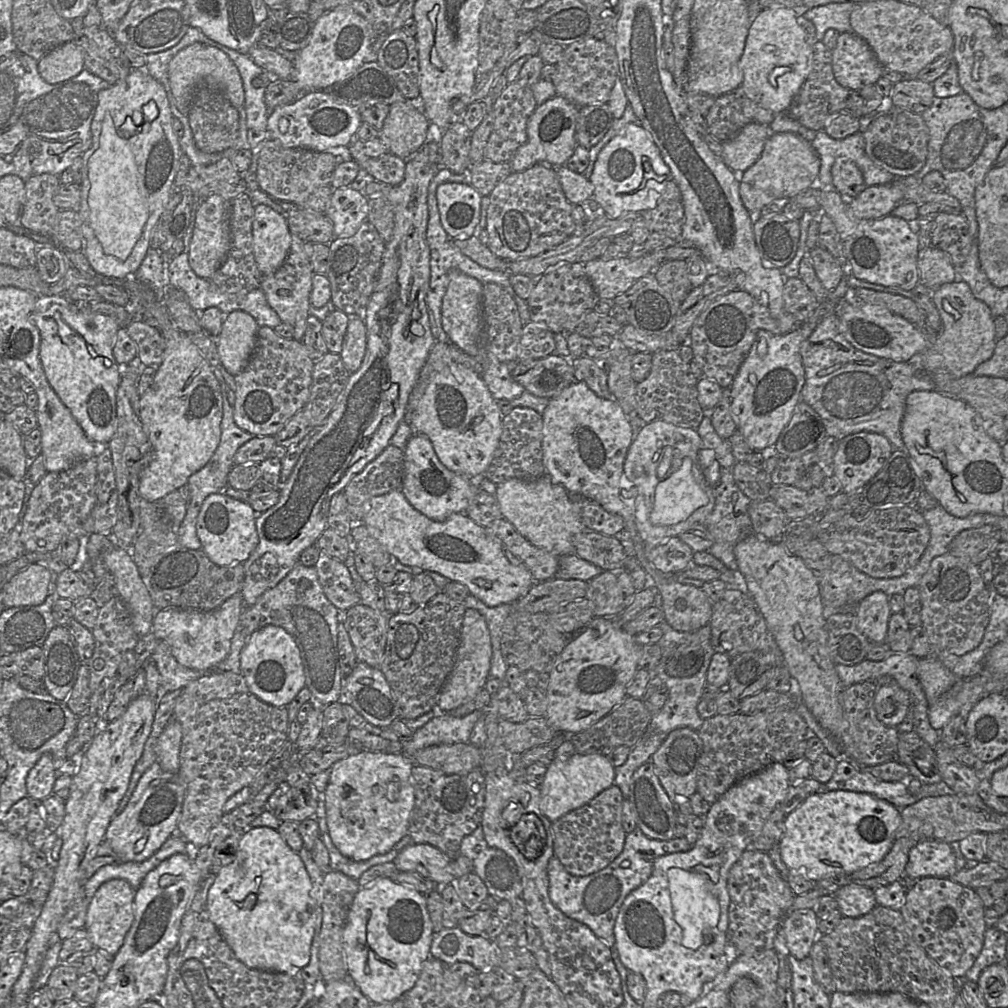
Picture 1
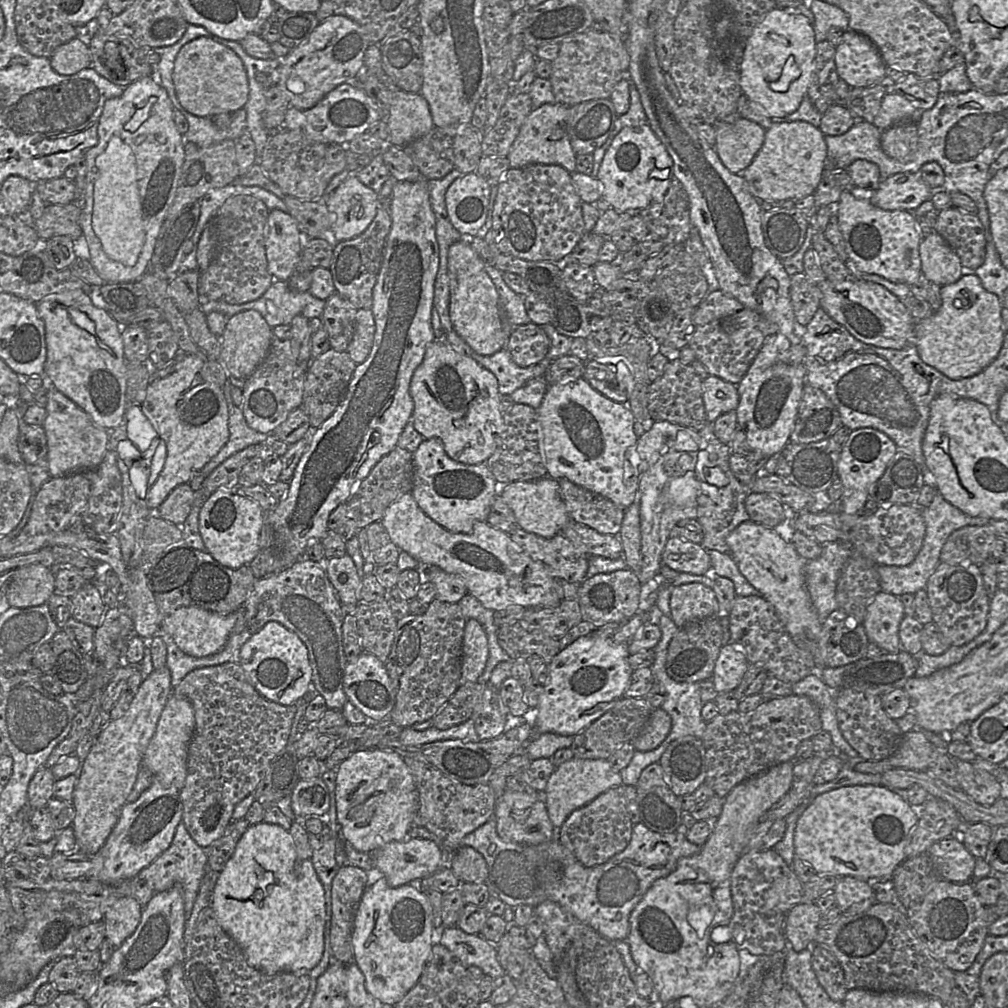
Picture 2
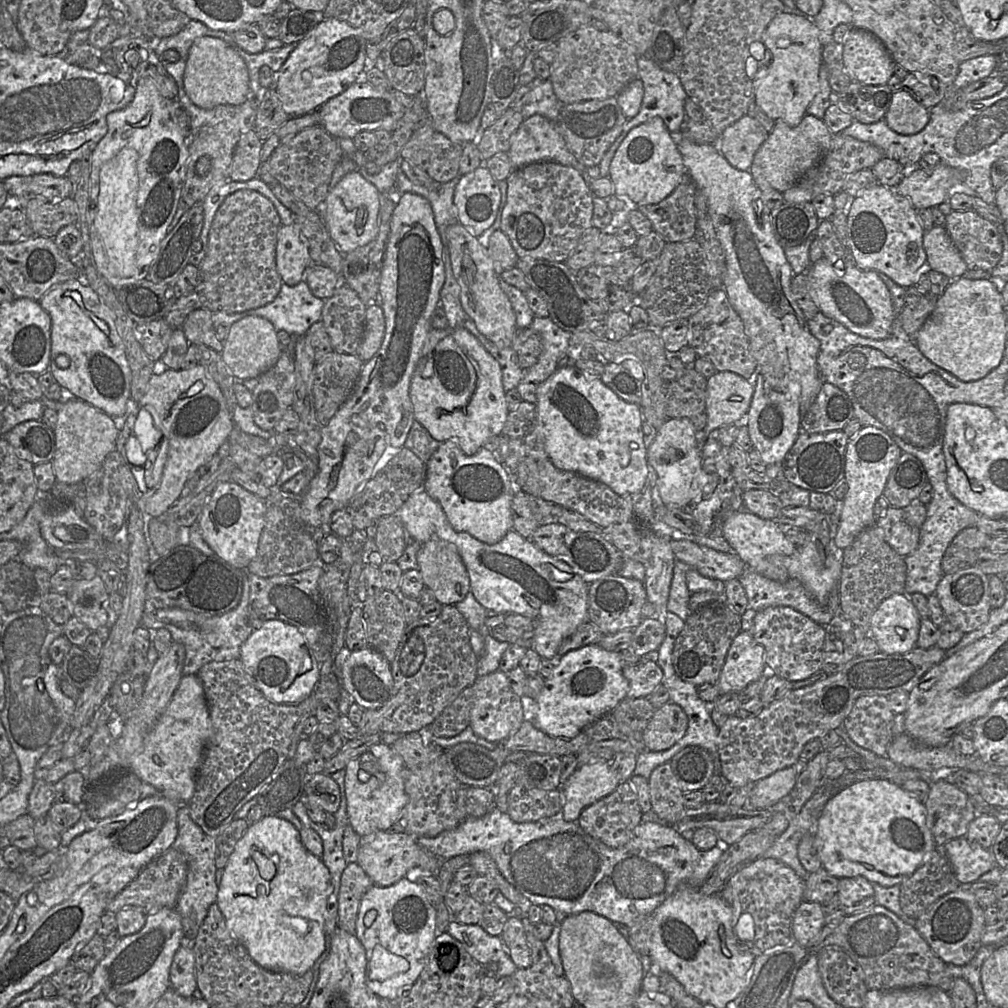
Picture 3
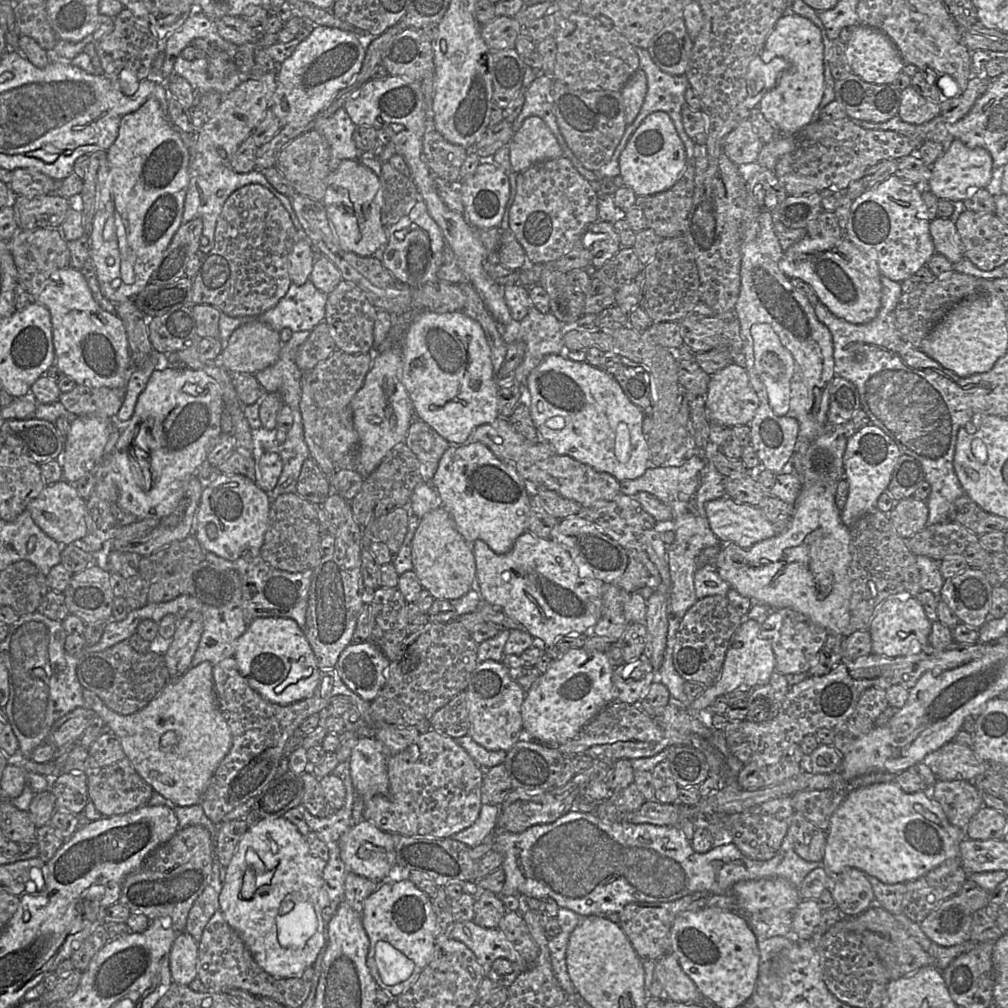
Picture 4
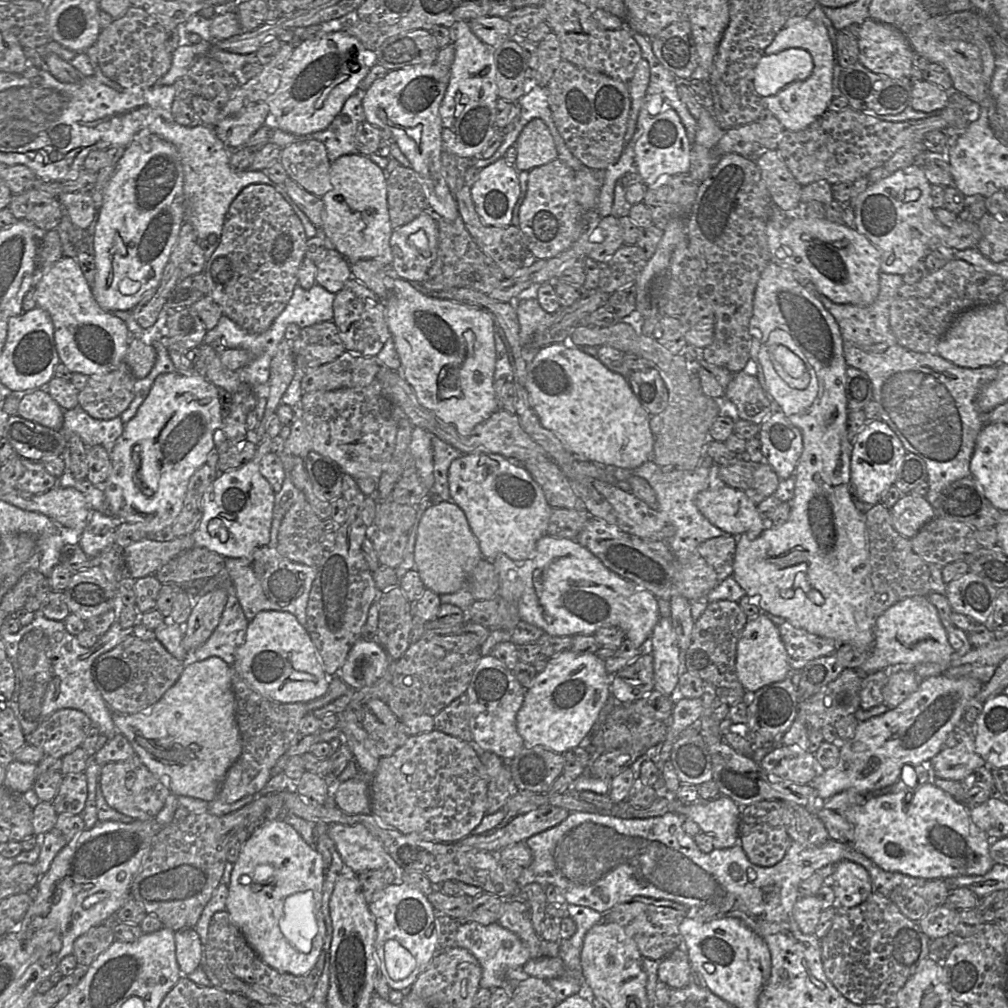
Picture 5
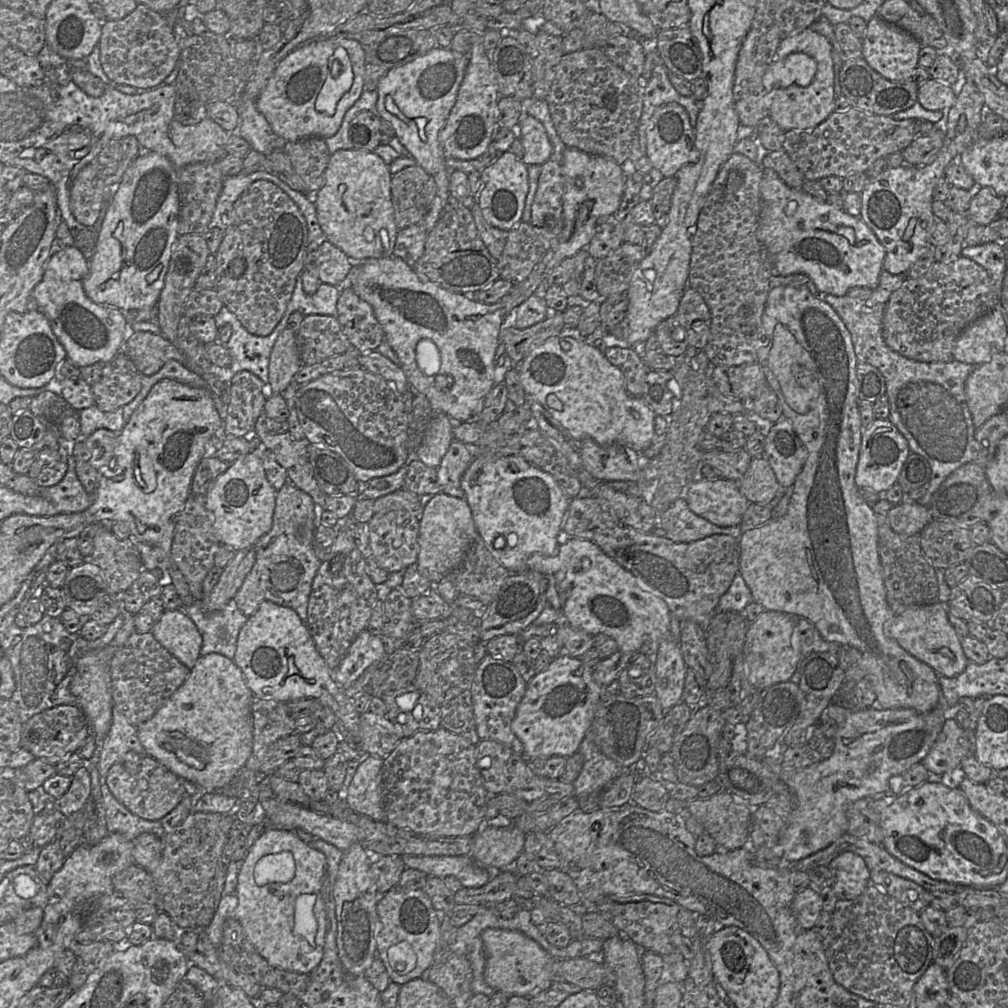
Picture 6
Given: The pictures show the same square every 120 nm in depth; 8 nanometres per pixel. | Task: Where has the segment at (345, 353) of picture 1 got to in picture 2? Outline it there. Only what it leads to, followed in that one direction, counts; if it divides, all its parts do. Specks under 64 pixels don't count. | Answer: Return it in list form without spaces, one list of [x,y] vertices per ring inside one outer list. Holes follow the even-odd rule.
[[[359,309],[355,318],[355,329],[346,352],[358,365],[364,362],[371,352],[375,334],[375,320],[370,309]]]

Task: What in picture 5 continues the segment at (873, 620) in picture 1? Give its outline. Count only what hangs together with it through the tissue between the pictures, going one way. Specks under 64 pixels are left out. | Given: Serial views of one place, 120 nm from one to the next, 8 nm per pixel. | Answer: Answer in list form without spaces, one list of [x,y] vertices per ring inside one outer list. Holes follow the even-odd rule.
[[[914,596],[895,603],[875,619],[874,645],[859,670],[863,675],[869,675],[887,667],[912,669],[925,662],[948,664],[953,653],[955,650],[948,641],[936,607],[927,597]]]

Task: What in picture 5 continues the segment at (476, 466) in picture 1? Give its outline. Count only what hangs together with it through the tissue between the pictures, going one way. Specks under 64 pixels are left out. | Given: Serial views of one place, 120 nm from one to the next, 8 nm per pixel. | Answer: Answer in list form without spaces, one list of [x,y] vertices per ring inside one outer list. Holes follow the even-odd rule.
[[[394,277],[392,292],[384,303],[386,323],[400,359],[402,375],[413,388],[419,403],[443,422],[453,425],[461,436],[469,435],[476,425],[488,419],[499,408],[493,389],[496,360],[494,341],[496,325],[493,316],[487,311],[463,303],[426,295],[418,291],[409,281],[399,277]]]

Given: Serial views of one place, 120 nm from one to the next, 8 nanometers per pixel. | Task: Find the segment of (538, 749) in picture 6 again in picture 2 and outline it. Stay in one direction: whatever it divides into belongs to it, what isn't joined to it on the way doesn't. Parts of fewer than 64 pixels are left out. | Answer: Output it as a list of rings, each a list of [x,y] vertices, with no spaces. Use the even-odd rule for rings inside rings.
[[[580,637],[556,654],[549,664],[549,681],[539,697],[538,716],[535,730],[537,733],[556,733],[575,736],[585,730],[591,723],[599,719],[615,704],[625,697],[629,685],[632,667],[628,662],[629,648],[627,644],[619,644],[612,638]]]

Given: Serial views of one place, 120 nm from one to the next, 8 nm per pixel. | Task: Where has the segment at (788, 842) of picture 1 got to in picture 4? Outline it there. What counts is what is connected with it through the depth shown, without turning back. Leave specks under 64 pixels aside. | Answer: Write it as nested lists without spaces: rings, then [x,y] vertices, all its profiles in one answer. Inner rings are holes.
[[[895,781],[876,783],[848,792],[832,814],[822,863],[827,873],[834,877],[845,868],[853,867],[885,884],[906,883],[948,859],[958,858],[959,844],[966,837],[962,829],[949,823],[939,803],[929,799],[923,791],[906,793]]]

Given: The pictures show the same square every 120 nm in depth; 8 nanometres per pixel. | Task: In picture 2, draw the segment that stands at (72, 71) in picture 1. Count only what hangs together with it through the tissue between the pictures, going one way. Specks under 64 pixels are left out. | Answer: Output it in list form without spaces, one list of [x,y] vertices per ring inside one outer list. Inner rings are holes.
[[[78,37],[58,46],[49,59],[53,70],[61,75],[73,75],[91,66],[88,44]]]

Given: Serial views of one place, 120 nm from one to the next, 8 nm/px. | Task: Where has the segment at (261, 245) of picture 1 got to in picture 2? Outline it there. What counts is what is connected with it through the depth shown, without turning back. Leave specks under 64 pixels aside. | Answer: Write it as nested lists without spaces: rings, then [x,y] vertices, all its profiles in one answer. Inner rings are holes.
[[[269,211],[264,241],[269,273],[274,280],[287,282],[301,259],[305,242],[297,222],[288,213]]]

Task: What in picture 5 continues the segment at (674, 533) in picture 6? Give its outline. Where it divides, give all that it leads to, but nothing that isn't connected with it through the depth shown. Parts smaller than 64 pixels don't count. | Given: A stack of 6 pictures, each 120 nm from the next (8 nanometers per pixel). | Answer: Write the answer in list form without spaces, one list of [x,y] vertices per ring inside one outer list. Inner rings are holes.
[[[652,459],[647,460],[638,468],[632,470],[633,475],[644,478],[654,489],[657,496],[657,509],[663,515],[666,524],[675,527],[676,533],[666,539],[668,546],[678,560],[685,560],[704,541],[716,537],[730,537],[731,535],[711,524],[698,510],[695,498],[698,493],[721,484],[716,476],[704,477],[695,470],[681,470],[662,468]]]

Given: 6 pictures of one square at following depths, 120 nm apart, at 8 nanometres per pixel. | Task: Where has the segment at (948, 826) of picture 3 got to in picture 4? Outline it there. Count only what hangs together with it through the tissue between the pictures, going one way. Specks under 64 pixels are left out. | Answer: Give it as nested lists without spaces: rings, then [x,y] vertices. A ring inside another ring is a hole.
[[[938,779],[934,784],[933,799],[939,803],[950,824],[962,829],[966,834],[966,829],[973,815],[984,806],[981,795],[982,790],[978,790],[969,783],[969,780],[942,780]]]

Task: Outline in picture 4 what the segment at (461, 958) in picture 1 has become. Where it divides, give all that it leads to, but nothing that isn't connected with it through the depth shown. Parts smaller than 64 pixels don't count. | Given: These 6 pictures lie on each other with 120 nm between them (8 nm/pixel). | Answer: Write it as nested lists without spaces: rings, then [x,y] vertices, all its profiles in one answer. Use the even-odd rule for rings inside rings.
[[[455,922],[450,937],[464,943],[475,955],[476,960],[483,968],[485,977],[489,977],[498,985],[507,988],[527,965],[512,943],[506,938],[503,931],[497,928],[485,928],[475,922]],[[498,959],[510,960],[514,965],[514,971],[499,976],[491,966]]]

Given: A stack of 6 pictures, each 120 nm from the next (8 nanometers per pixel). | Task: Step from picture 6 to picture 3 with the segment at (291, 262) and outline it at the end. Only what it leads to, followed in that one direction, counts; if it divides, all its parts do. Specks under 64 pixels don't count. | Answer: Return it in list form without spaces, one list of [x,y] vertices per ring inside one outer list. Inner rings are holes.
[[[242,189],[230,194],[217,210],[208,234],[206,256],[199,266],[201,282],[192,292],[180,296],[168,308],[163,319],[173,328],[181,328],[186,317],[198,308],[208,308],[212,312],[240,313],[272,302],[283,284],[275,261],[277,232],[281,225],[274,205],[259,192]]]

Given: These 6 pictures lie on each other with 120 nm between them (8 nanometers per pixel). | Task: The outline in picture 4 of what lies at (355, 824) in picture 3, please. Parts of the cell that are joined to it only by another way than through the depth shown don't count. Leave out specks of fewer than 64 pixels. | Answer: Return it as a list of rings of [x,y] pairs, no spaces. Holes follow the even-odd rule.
[[[360,737],[350,756],[350,773],[356,793],[366,802],[375,795],[388,795],[388,757],[375,738]]]

